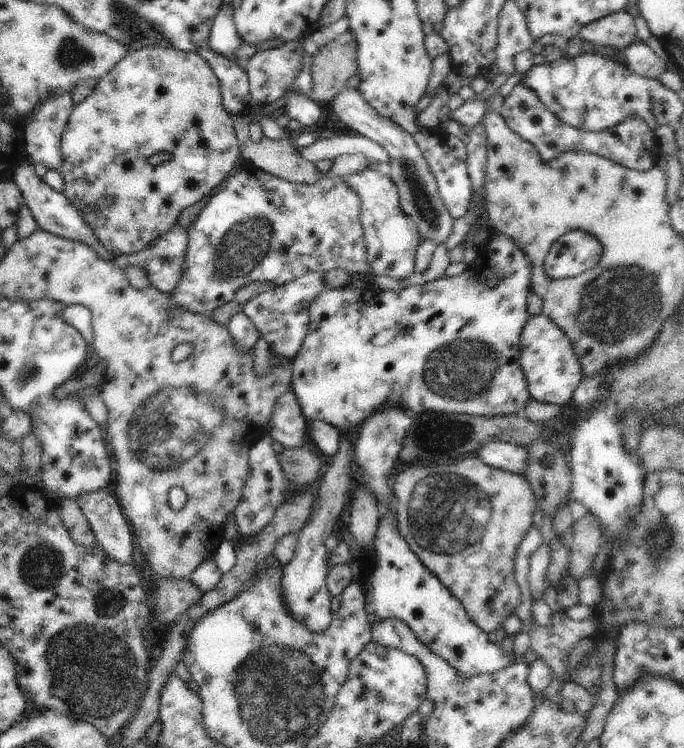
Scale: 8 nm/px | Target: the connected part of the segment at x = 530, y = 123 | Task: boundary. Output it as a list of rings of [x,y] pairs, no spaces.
[[[521,85],[514,87],[511,93],[504,97],[498,114],[502,116],[510,130],[536,146],[544,161],[552,160],[566,151],[580,151],[603,156],[629,169],[647,171],[654,166],[661,154],[654,131],[641,118],[627,118],[610,130],[600,132],[580,130],[565,125],[540,102],[533,90]]]

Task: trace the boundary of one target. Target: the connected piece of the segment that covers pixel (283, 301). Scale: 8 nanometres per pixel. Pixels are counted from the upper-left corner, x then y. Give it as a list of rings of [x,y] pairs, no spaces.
[[[308,271],[286,284],[262,292],[246,302],[244,314],[252,320],[261,337],[268,342],[270,352],[276,357],[283,357],[292,362],[300,352],[309,325],[309,306],[324,286],[326,286],[324,274],[320,271]]]

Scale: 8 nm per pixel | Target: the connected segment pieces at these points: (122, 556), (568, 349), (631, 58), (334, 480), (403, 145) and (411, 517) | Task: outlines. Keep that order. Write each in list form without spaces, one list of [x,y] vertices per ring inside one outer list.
[[[100,489],[81,494],[77,499],[92,527],[97,544],[111,559],[122,564],[132,563],[135,536],[115,494]]]
[[[542,314],[531,316],[524,325],[519,340],[521,370],[525,374],[531,398],[567,409],[577,384],[583,379],[580,361],[574,354],[569,338]]]
[[[636,41],[624,51],[625,64],[638,76],[657,79],[668,69],[668,64],[658,57],[646,45],[646,42]]]
[[[342,435],[340,448],[333,460],[333,465],[325,474],[317,490],[312,516],[299,532],[298,544],[288,564],[283,565],[281,578],[283,605],[294,621],[303,624],[311,633],[323,633],[330,628],[334,612],[330,609],[331,594],[326,586],[326,577],[330,569],[324,540],[334,532],[333,526],[341,518],[340,512],[348,506],[355,482],[350,482],[350,458],[354,456],[354,439]]]
[[[345,86],[341,93],[331,102],[332,110],[344,124],[362,136],[368,134],[370,138],[378,141],[391,158],[391,177],[396,183],[400,195],[402,210],[416,222],[423,238],[435,240],[442,245],[446,242],[452,230],[453,216],[448,212],[445,202],[440,198],[439,188],[435,176],[431,173],[429,164],[424,158],[420,147],[416,144],[413,135],[406,132],[399,124],[392,122],[391,118],[379,115],[361,95],[357,88],[348,89]]]
[[[468,455],[448,464],[413,466],[394,476],[393,494],[399,533],[422,564],[455,596],[469,619],[487,635],[503,628],[521,602],[515,579],[516,553],[533,525],[537,500],[525,475],[484,464],[478,455]]]

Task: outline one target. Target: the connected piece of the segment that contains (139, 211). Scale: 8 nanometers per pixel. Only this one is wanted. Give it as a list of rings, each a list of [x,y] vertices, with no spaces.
[[[142,47],[129,50],[128,54],[112,67],[104,78],[98,81],[92,94],[77,104],[69,116],[61,138],[61,162],[59,172],[65,180],[63,193],[78,210],[78,214],[88,223],[92,232],[99,238],[100,244],[115,257],[133,255],[144,250],[159,236],[167,233],[176,223],[178,217],[188,207],[210,198],[233,172],[233,168],[241,158],[241,146],[232,127],[234,117],[221,103],[219,78],[208,64],[208,61],[194,51],[183,51],[171,47]]]

